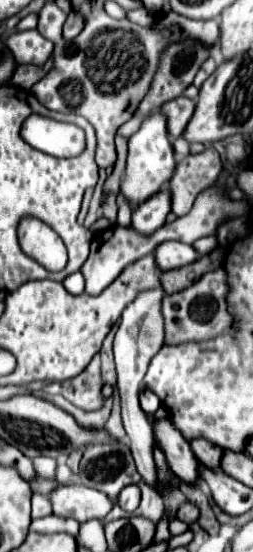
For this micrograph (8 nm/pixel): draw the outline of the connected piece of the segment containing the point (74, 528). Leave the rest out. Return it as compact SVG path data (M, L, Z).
M51 514L47 515L47 517L41 517L40 519L33 519L29 531L41 534L67 532L71 533L71 535L77 535L79 523L73 521L73 519L65 519L65 517Z

